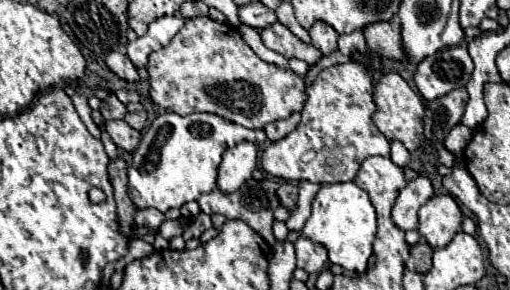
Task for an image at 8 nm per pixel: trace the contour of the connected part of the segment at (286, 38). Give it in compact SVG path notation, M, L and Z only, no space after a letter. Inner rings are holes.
M280 21L272 23L272 27L266 27L260 31L260 37L262 37L262 43L268 47L268 49L274 49L278 53L282 53L286 59L302 59L306 61L308 65L314 65L322 59L320 51L310 45L310 43L304 43L300 41L288 27L284 27Z

